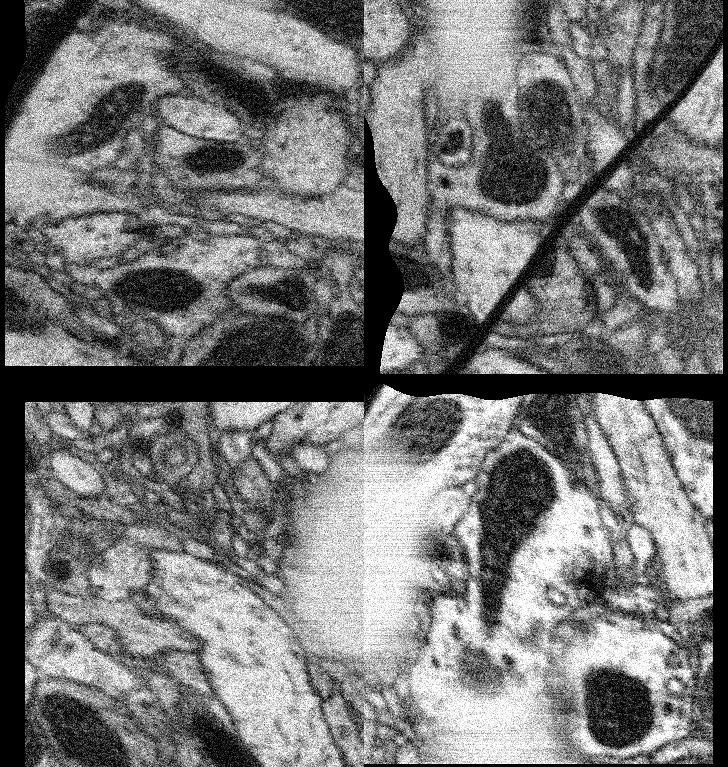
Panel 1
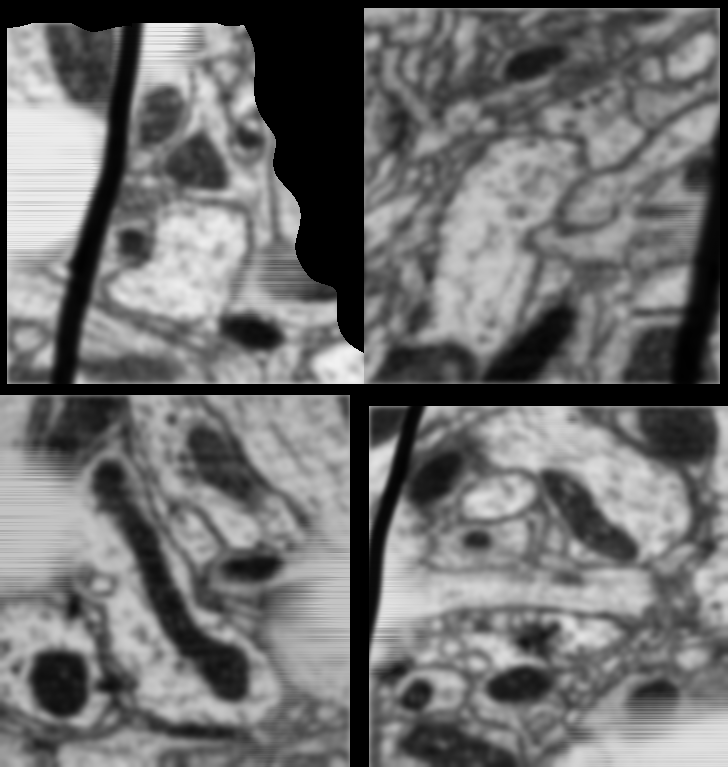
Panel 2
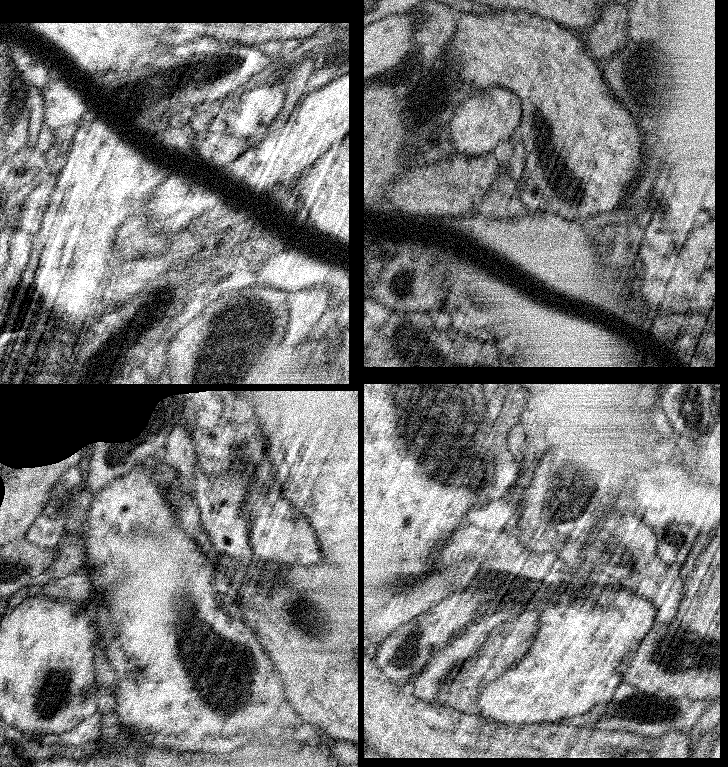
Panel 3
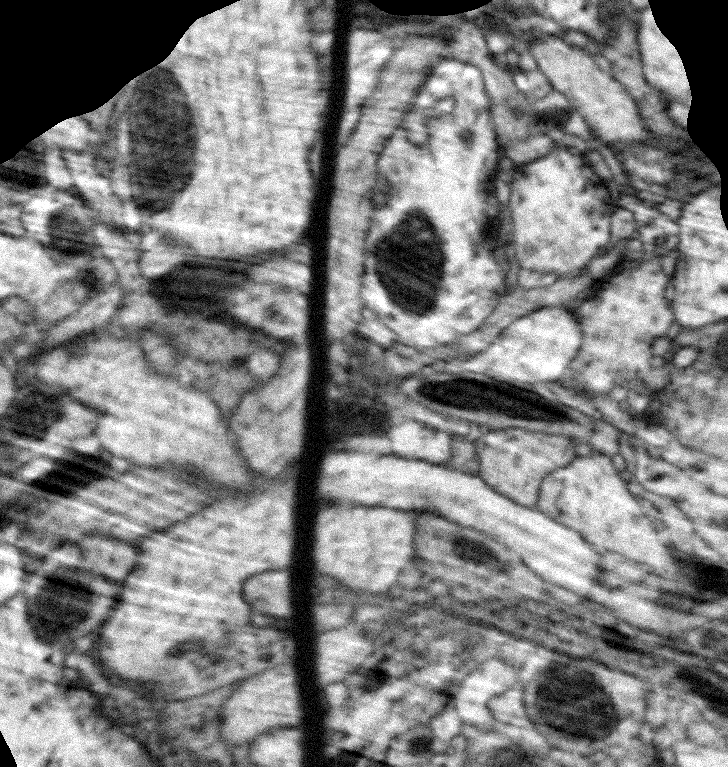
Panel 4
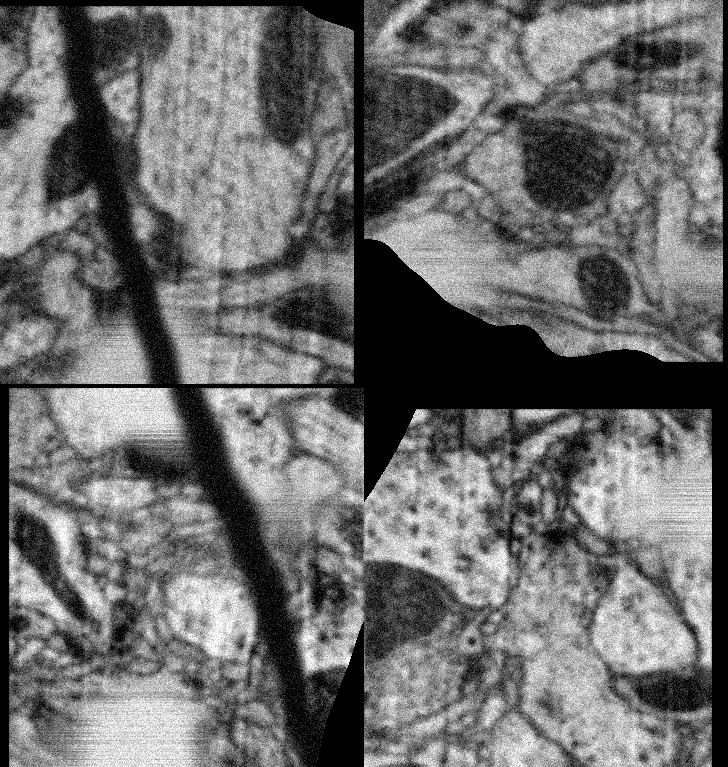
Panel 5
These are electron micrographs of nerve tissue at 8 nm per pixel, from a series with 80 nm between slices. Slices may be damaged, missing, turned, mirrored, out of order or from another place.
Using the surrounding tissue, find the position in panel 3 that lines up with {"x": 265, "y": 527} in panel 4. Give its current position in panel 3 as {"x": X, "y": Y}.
{"x": 484, "y": 30}

